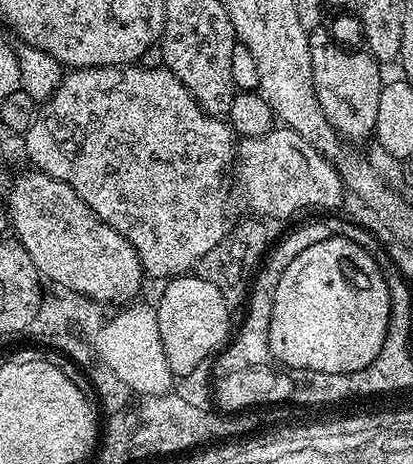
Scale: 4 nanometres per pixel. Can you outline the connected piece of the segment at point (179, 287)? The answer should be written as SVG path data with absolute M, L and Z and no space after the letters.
M196 273L179 275L168 280L162 287L165 288L161 296L155 299L159 337L163 341L163 353L167 353L167 365L171 365L171 373L181 379L204 368L207 363L205 359L212 360L226 346L231 335L231 308L223 293L219 293L211 281Z

